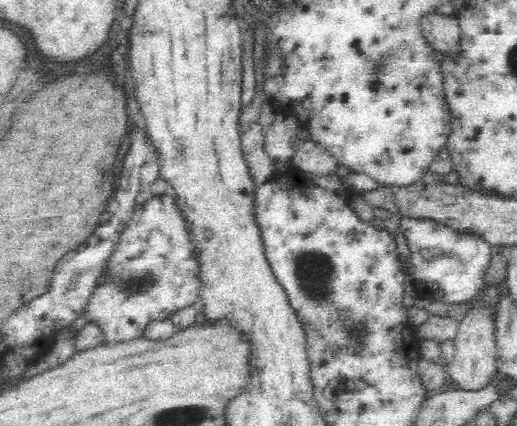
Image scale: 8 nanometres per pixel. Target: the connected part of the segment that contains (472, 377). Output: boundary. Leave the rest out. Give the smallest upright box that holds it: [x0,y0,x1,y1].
[448,306,498,392]

